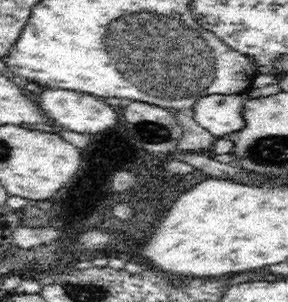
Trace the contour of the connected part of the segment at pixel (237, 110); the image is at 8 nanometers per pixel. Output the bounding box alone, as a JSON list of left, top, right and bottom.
[193,93,248,139]

